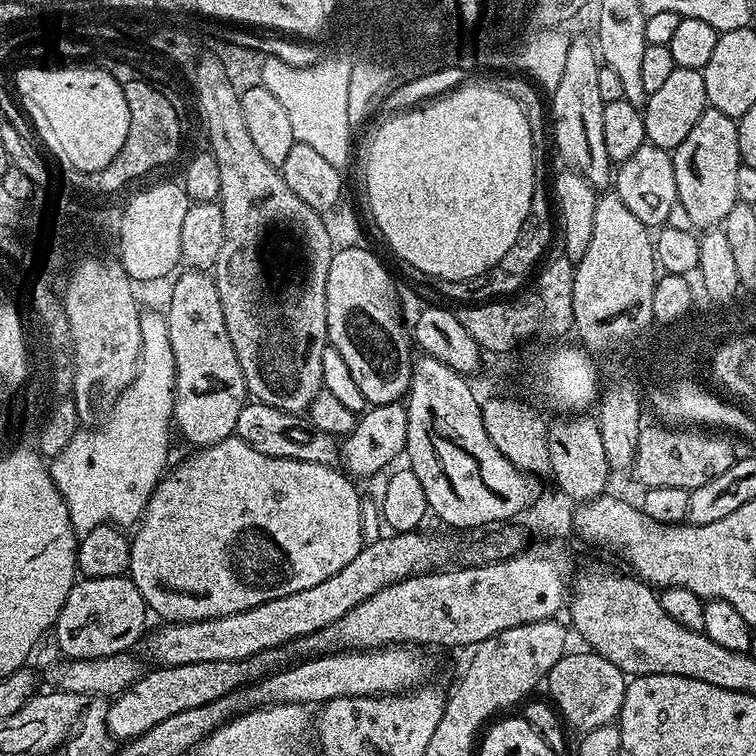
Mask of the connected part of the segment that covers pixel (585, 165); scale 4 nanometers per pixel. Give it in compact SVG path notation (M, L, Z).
M572 36L566 50L566 66L562 66L562 78L558 86L551 89L550 128L556 131L556 148L564 155L565 165L586 178L592 187L604 190L613 183L614 165L606 154L606 142L602 138L602 93L598 91L598 70L602 61L593 37Z

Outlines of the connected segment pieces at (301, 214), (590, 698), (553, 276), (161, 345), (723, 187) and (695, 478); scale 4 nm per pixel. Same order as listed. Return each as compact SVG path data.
M238 107L237 113L231 116L203 117L202 124L208 131L208 140L212 143L210 148L218 162L218 170L222 174L222 186L218 200L224 219L224 248L218 254L214 265L214 279L222 302L222 314L226 318L226 330L230 334L230 342L234 342L234 354L238 354L238 366L242 366L248 395L253 401L266 406L274 406L283 412L307 413L310 402L314 402L314 398L323 389L322 350L329 347L328 327L326 326L326 274L330 270L330 258L334 249L323 226L323 218L321 213L306 206L306 202L302 202L302 198L298 198L298 194L294 194L294 190L290 190L290 186L286 186L281 169L277 165L266 162L266 158L262 158L262 153L255 148L253 140L250 139L246 118L242 118L241 107Z
M591 650L569 651L548 671L546 685L551 703L569 725L580 728L581 733L594 730L603 724L611 724L622 710L626 677L614 662L602 658Z
M563 254L556 257L536 278L512 297L503 300L492 300L489 302L478 302L475 304L462 304L455 309L458 322L461 323L470 336L481 346L483 351L504 354L520 340L536 338L538 336L562 336L572 328L572 285L571 285L571 260Z
M145 311L141 315L140 325L144 348L140 352L135 378L116 399L116 405L112 407L103 423L91 430L76 432L74 438L66 442L66 448L59 452L50 464L52 481L66 502L72 528L78 534L94 530L94 526L102 524L139 525L152 491L156 489L156 485L160 483L169 467L168 427L171 429L174 424L172 402L176 390L176 367L168 337L168 322L161 313L159 316L156 312Z
M710 106L702 118L698 118L694 130L686 134L686 142L682 142L672 152L676 199L686 209L686 214L690 214L690 222L697 229L711 230L723 225L726 214L730 214L730 210L734 210L738 203L738 170L742 161L736 125L737 121L733 117Z
M643 425L638 436L632 468L643 487L675 486L692 491L735 464L736 454L727 437L698 428L657 425Z

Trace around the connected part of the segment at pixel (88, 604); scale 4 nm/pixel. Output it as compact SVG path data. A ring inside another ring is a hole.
M127 575L114 578L80 578L73 584L54 625L56 644L69 660L102 658L127 652L141 643L149 627L150 609L138 586Z

